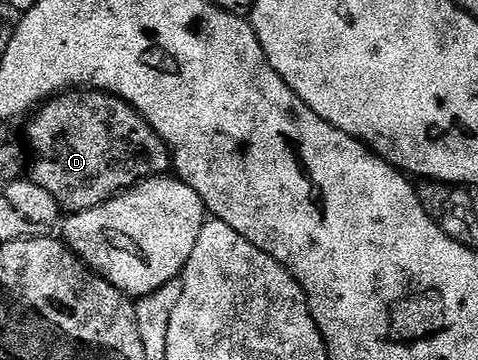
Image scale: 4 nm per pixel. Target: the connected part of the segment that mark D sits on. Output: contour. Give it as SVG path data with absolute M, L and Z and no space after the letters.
M82 88L60 93L36 109L28 117L27 123L24 143L31 164L33 160L31 179L43 186L43 190L49 191L51 198L55 198L55 202L59 202L69 214L91 210L112 196L134 188L148 176L166 175L171 168L171 153L163 138L159 138L157 131L143 119L139 110L135 110L123 98L112 96L110 92Z

